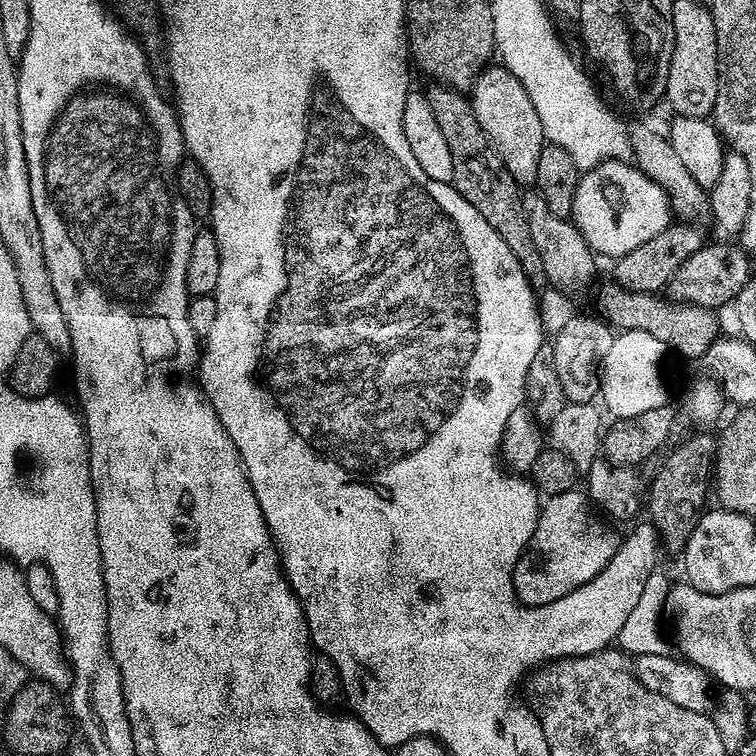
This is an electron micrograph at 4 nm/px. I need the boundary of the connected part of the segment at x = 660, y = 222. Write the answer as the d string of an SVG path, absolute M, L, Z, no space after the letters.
M624 158L603 160L598 166L587 169L574 194L571 219L593 253L601 257L619 258L630 254L630 250L642 246L642 242L650 242L654 234L662 234L674 220L672 204L662 186L641 172L635 163L628 162Z

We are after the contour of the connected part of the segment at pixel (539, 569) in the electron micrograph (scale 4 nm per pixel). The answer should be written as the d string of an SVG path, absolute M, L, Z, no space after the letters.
M580 490L563 492L543 501L534 534L528 537L528 547L512 572L514 590L521 604L533 608L558 602L570 590L578 590L578 586L586 586L590 578L599 576L622 543L615 530L607 528L599 518L587 495Z

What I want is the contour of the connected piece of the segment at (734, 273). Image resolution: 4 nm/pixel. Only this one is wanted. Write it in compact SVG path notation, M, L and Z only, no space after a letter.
M712 242L705 243L704 247L690 254L690 258L682 262L682 266L678 266L667 286L667 295L674 300L717 310L748 284L753 275L750 261L752 260L749 254L740 247L739 243L724 244L721 248Z

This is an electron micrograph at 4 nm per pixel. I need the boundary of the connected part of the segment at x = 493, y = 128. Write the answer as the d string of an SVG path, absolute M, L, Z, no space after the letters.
M489 66L476 77L476 83L470 89L470 99L478 123L482 130L486 130L488 141L504 161L504 170L509 171L520 186L535 185L538 154L542 154L546 141L542 122L538 122L538 110L534 110L526 86L522 86L508 68Z

